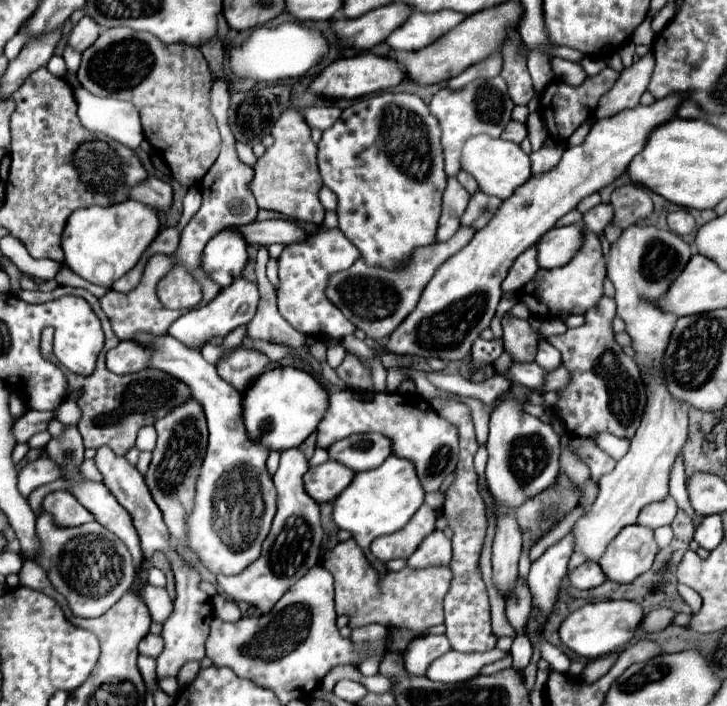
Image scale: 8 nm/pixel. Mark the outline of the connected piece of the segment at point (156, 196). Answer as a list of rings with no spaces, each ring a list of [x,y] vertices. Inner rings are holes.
[[[149,177],[147,181],[143,181],[143,185],[131,189],[131,199],[155,209],[157,213],[165,213],[173,203],[173,187],[167,181]]]

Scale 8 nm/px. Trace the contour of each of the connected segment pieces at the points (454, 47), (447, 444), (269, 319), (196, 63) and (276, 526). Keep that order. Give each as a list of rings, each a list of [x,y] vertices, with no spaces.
[[[507,1],[489,9],[483,9],[475,15],[465,17],[463,23],[459,23],[455,29],[433,41],[431,45],[419,49],[419,51],[389,51],[387,57],[397,61],[399,65],[405,67],[407,79],[419,85],[433,85],[441,81],[449,81],[451,77],[457,77],[463,69],[469,65],[483,61],[503,45],[503,37],[507,27],[517,27],[519,17],[521,17],[521,3],[519,1]]]
[[[351,389],[333,391],[333,393],[329,393],[327,411],[325,411],[323,419],[319,421],[315,433],[317,433],[317,447],[323,447],[323,449],[327,449],[327,445],[331,445],[347,435],[355,435],[355,433],[379,433],[379,435],[387,437],[391,441],[391,455],[409,459],[415,465],[417,477],[419,477],[425,493],[433,493],[433,491],[441,489],[443,479],[449,473],[453,473],[457,453],[459,453],[459,441],[457,441],[455,427],[451,423],[447,423],[443,417],[439,417],[423,399],[419,399],[415,395],[401,395],[401,393],[361,395],[361,393],[355,393]]]
[[[261,247],[255,259],[255,273],[257,273],[257,285],[259,285],[259,307],[255,317],[247,323],[247,335],[257,337],[257,339],[267,339],[273,343],[285,343],[295,349],[307,347],[307,337],[299,331],[295,331],[287,321],[277,311],[277,297],[271,281],[265,275],[265,265],[267,265],[269,253],[267,247]]]
[[[127,27],[107,29],[83,51],[77,81],[89,93],[131,101],[139,109],[145,139],[165,159],[177,183],[185,187],[199,183],[215,163],[221,139],[215,117],[209,111],[213,77],[197,47],[169,47],[151,33],[139,33]]]
[[[287,449],[281,453],[281,463],[273,475],[277,487],[277,515],[273,519],[271,533],[263,541],[261,557],[251,563],[245,571],[233,577],[217,575],[221,589],[235,601],[249,601],[259,607],[261,613],[269,613],[275,601],[299,581],[313,565],[317,565],[323,529],[319,521],[319,505],[303,489],[303,473],[309,469],[305,455],[299,449]]]

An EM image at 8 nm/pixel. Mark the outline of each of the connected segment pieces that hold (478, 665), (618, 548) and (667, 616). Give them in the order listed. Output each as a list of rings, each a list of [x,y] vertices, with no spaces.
[[[451,649],[429,665],[427,677],[435,679],[435,681],[443,681],[443,683],[465,681],[465,679],[481,673],[483,665],[487,665],[487,663],[491,663],[491,651],[463,655],[463,653]]]
[[[627,525],[605,547],[597,563],[609,581],[631,583],[635,577],[651,569],[657,551],[659,547],[653,539],[653,529]]]
[[[655,609],[655,611],[651,611],[651,613],[645,615],[645,619],[643,619],[643,629],[645,629],[647,633],[663,631],[667,625],[673,623],[675,615],[677,615],[677,613],[675,613],[673,609]]]

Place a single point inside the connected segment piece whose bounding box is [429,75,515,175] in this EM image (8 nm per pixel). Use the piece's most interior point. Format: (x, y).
(482, 107)

